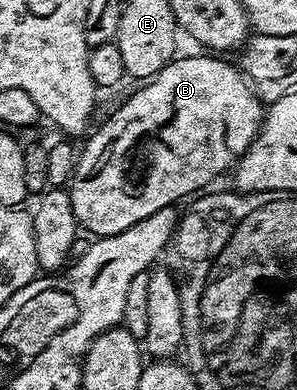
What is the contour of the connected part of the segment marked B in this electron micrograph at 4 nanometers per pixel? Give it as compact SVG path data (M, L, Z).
M203 55L207 57L182 57L176 56L165 66L156 77L150 78L95 134L92 132L86 138L87 146L81 149L75 163L75 173L71 176L69 182L69 192L72 199L72 207L78 224L88 229L89 232L95 233L96 238L108 237L114 233L125 231L133 227L141 219L153 215L162 209L170 209L182 197L190 198L200 191L206 190L210 181L215 181L223 172L230 170L240 157L245 155L245 151L253 143L253 139L259 134L259 126L263 124L265 116L264 102L260 101L255 95L254 88L249 84L246 77L234 64L222 61L219 55Z

